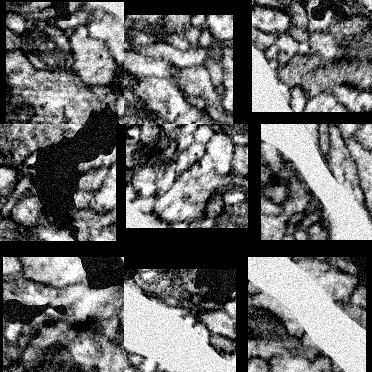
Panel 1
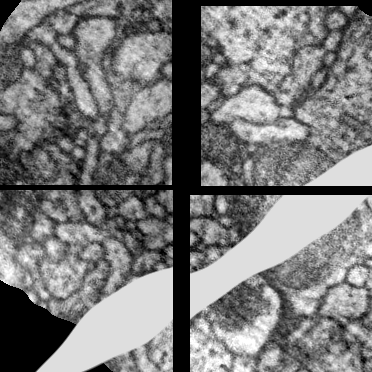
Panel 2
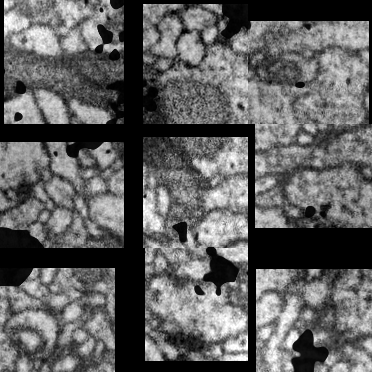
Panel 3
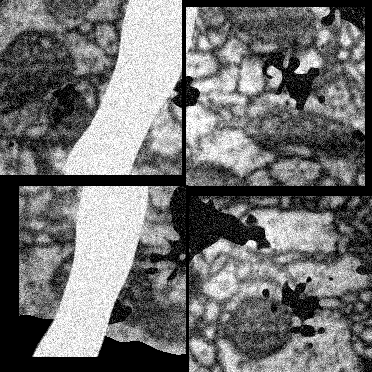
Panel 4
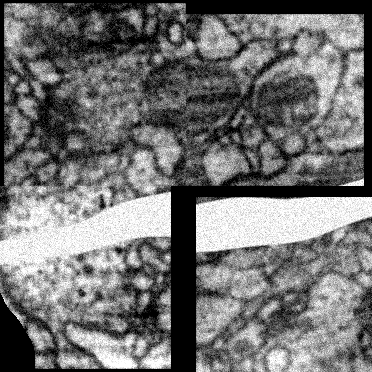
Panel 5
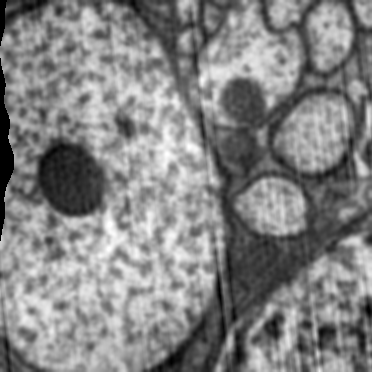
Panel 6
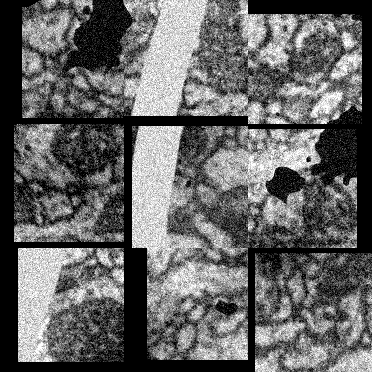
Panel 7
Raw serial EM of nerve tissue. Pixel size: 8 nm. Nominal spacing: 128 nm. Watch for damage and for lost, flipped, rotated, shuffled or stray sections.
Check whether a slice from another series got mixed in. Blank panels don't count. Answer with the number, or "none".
6

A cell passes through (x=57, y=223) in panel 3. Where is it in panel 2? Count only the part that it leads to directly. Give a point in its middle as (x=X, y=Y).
(x=80, y=234)

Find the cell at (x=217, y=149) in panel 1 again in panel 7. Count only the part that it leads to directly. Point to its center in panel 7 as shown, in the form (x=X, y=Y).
(x=193, y=93)

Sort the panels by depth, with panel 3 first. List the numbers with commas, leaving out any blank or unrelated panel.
3, 2, 5, 1, 4, 7

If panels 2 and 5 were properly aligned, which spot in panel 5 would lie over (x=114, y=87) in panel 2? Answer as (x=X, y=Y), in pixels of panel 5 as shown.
(x=228, y=319)

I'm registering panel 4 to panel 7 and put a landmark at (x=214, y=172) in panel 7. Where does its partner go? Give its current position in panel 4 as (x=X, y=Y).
(x=236, y=153)

